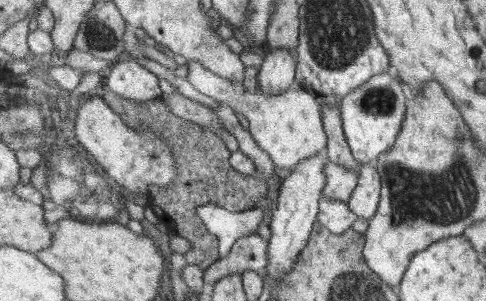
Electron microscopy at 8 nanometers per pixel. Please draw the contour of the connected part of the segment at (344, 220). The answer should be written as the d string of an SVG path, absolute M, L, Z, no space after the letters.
M328 197L322 198L317 221L334 234L344 234L354 226L357 218L348 203Z

